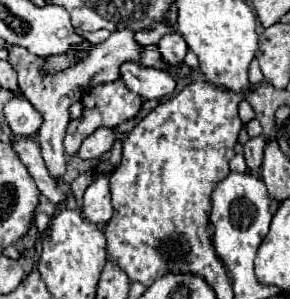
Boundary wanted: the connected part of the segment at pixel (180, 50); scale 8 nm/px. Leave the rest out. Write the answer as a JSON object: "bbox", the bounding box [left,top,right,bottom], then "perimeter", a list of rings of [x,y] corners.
{"bbox":[158,32,188,64],"perimeter":[[[170,32],[168,36],[162,36],[162,40],[158,42],[160,54],[168,64],[180,64],[188,52],[188,46],[182,38],[180,32]]]}

